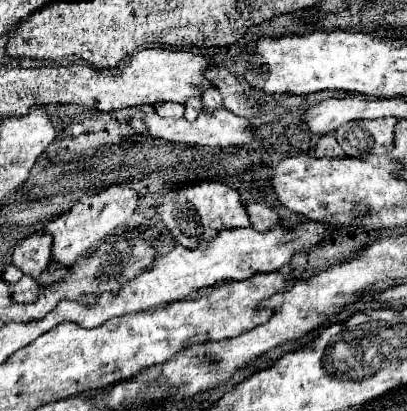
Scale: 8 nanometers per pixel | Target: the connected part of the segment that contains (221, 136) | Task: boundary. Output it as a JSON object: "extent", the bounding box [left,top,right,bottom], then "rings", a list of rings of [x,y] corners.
{"extent":[127,108,253,148],"rings":[[[219,108],[213,112],[201,110],[195,122],[187,122],[185,118],[161,118],[155,110],[139,110],[127,118],[127,124],[141,134],[141,136],[151,136],[151,138],[163,138],[169,142],[183,142],[196,147],[223,148],[227,146],[244,146],[253,142],[251,128],[245,118],[235,116],[233,112]]]}

